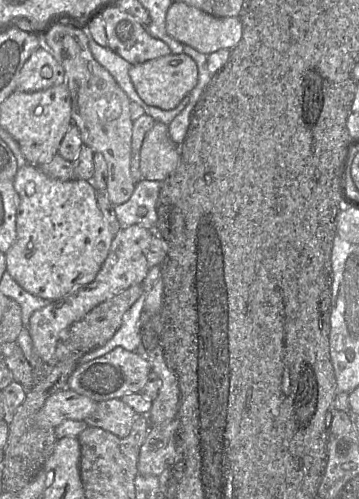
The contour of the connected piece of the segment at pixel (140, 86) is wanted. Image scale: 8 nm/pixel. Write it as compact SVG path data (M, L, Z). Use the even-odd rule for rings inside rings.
M169 54L141 64L132 65L129 75L139 97L147 104L162 110L176 108L185 96L189 96L198 83L198 67L195 60L187 54Z

